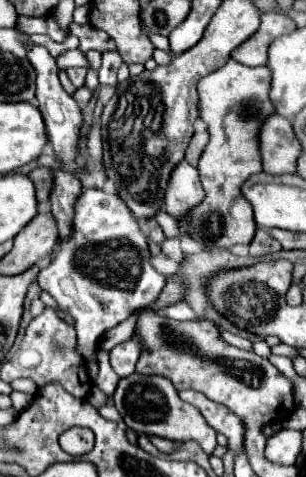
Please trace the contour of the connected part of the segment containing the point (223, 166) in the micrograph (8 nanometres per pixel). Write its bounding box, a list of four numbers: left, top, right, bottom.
[177,59,273,249]

